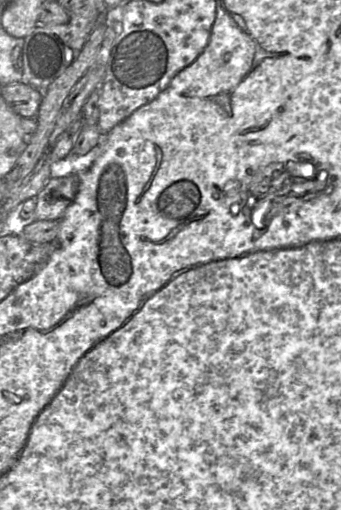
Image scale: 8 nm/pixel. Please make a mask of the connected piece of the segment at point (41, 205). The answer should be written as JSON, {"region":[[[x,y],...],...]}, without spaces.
{"region":[[[76,174],[51,178],[36,196],[33,220],[59,221],[73,202],[79,184]]]}

